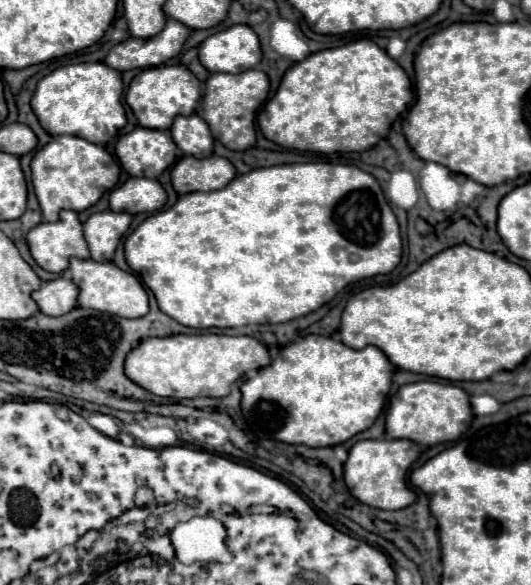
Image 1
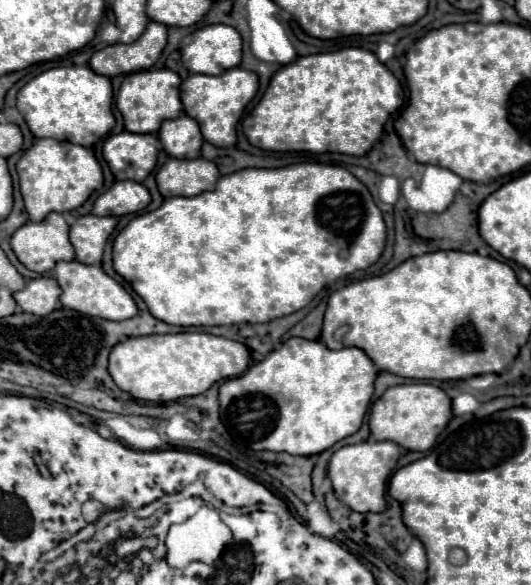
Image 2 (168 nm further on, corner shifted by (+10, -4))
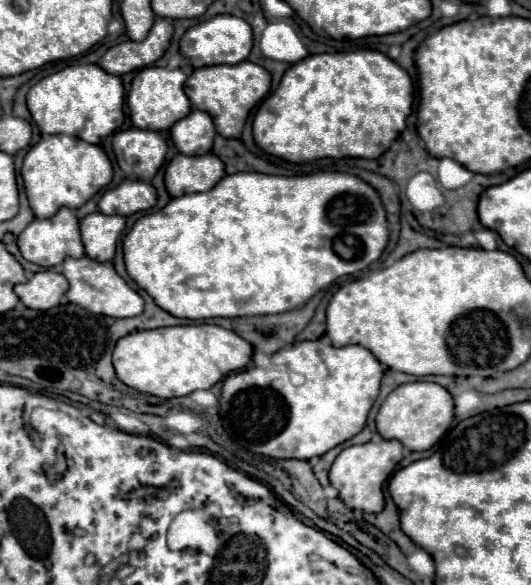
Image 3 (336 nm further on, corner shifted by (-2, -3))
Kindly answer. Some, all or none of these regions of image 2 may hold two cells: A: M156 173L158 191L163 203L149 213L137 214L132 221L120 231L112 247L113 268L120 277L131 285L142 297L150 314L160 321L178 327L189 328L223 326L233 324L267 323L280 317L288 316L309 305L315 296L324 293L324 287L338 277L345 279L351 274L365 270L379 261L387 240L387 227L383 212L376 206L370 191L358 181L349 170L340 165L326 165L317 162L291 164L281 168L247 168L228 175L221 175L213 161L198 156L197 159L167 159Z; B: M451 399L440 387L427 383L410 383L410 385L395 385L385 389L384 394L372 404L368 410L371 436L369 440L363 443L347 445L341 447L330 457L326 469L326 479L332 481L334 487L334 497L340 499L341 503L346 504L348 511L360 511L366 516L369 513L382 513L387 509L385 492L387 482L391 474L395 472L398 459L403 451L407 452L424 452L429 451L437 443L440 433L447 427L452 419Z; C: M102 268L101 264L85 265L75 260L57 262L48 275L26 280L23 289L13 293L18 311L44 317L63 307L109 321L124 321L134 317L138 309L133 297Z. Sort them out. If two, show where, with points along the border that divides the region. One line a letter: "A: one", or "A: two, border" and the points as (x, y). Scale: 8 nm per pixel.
A: two, border (221, 175), (211, 189), (192, 196), (176, 195), (164, 199)
B: two, border (370, 437), (376, 440), (392, 440), (402, 451)
C: two, border (48, 275), (59, 286), (58, 303), (60, 306)

